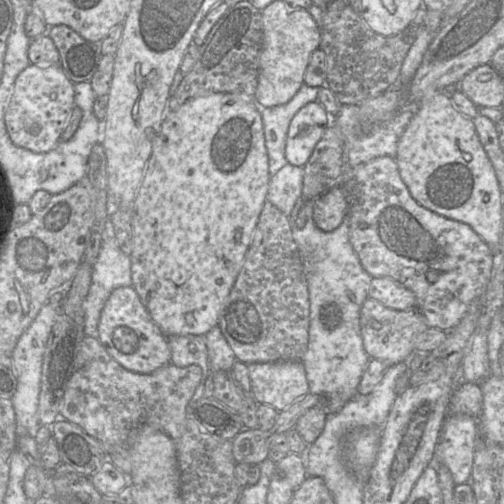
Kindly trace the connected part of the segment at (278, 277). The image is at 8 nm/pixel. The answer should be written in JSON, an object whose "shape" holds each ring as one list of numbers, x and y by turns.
{"shape":[[266,200,245,255,243,266,220,310,218,326,237,361,246,365,278,361,302,361,308,347,309,314,307,281,289,218]]}

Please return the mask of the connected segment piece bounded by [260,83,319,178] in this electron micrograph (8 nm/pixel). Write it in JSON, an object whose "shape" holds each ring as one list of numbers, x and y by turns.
{"shape":[[303,83,287,103,268,108,260,107,270,178,288,163,285,146,290,122,303,106,317,101,318,88]]}

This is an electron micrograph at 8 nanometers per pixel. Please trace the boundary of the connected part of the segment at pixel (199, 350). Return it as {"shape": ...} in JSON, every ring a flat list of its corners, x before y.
{"shape":[[169,335,165,337,171,350,172,364,180,368,198,365,202,369,201,382,189,402,189,406,193,407,195,402,203,398,206,379,211,373,205,337,198,335]]}

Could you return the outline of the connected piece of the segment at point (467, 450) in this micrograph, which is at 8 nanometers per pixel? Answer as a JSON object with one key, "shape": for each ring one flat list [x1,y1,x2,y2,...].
{"shape":[[464,414,447,415,443,422,436,459,451,472,456,485,471,478,478,418]]}

